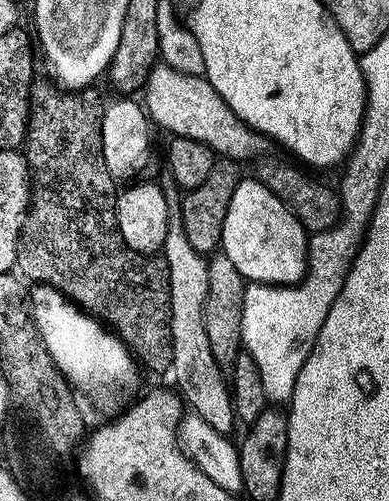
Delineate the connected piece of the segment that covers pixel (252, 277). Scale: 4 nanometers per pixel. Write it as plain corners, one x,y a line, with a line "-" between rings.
242,180
231,196
220,253
231,260
246,283
292,286
304,278
307,269
306,227
266,186
256,180
250,182

